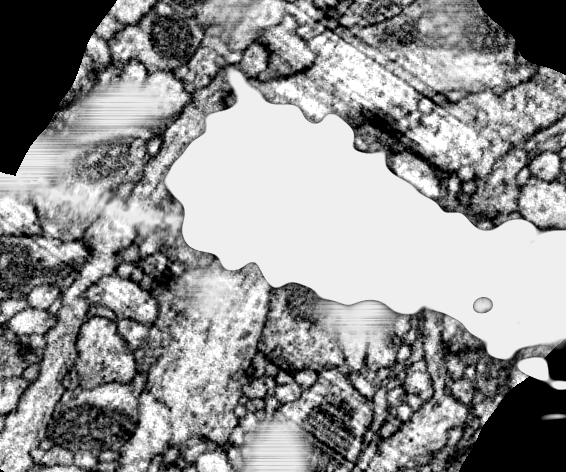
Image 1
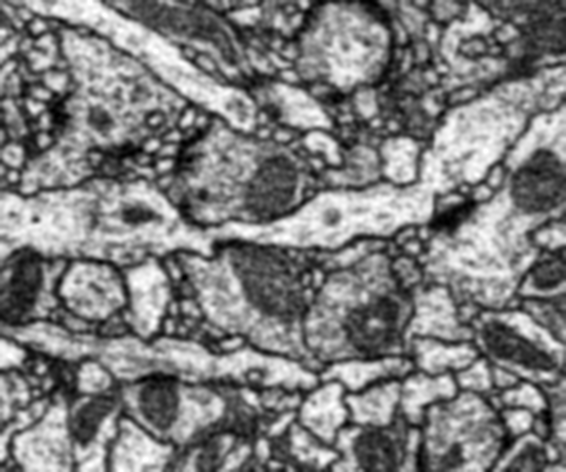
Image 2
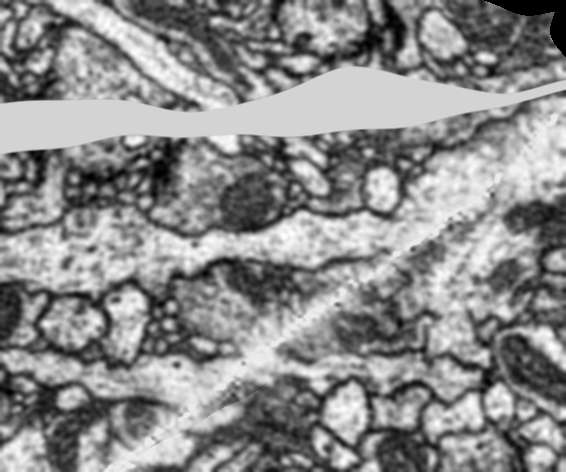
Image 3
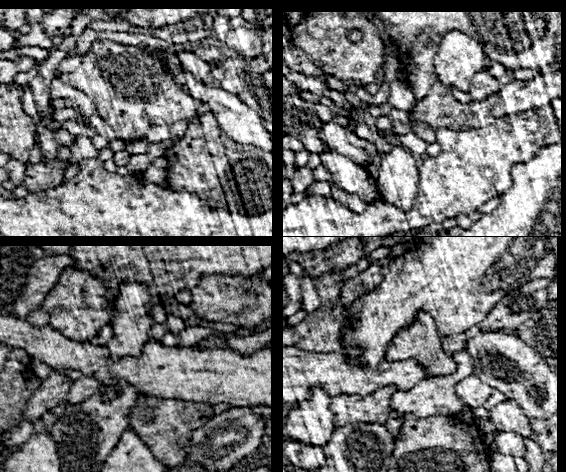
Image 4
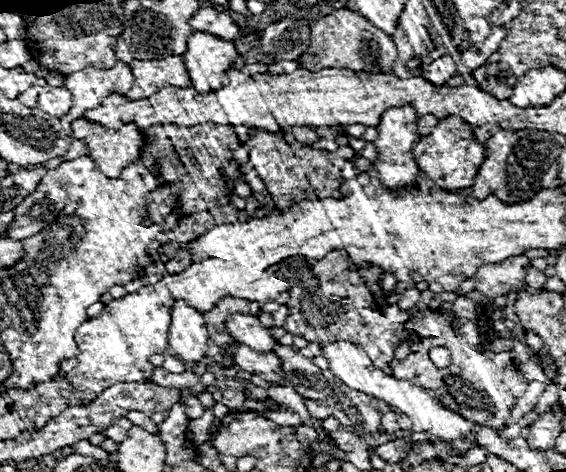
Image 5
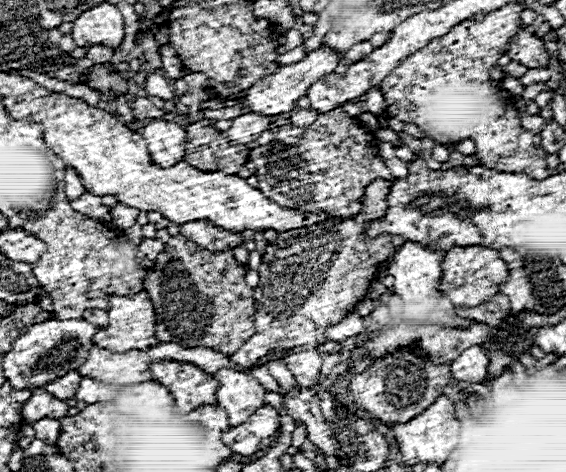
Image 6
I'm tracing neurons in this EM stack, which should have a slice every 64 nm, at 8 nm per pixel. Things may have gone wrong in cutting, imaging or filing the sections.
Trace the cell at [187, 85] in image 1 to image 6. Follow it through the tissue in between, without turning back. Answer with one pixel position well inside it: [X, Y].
[190, 389]

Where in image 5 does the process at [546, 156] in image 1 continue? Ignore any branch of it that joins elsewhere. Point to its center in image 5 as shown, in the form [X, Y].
[117, 430]

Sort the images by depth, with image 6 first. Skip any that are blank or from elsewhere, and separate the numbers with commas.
6, 2, 3, 5, 4, 1

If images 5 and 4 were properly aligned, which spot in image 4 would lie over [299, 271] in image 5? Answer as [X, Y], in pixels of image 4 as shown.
[245, 200]

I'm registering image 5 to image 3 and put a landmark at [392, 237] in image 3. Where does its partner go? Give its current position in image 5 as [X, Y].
[174, 288]

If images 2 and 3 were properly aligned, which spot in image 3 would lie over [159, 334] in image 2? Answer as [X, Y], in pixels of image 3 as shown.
[139, 350]

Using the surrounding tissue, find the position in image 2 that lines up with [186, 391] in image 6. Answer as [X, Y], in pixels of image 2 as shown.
[377, 403]

